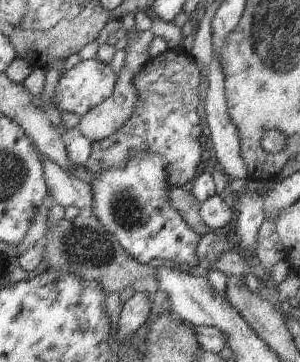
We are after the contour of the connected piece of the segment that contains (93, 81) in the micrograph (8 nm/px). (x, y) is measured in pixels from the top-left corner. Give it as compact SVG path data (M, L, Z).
M97 58L81 60L60 77L51 101L59 112L71 112L83 117L90 109L101 105L108 97L111 97L117 78L109 64Z

